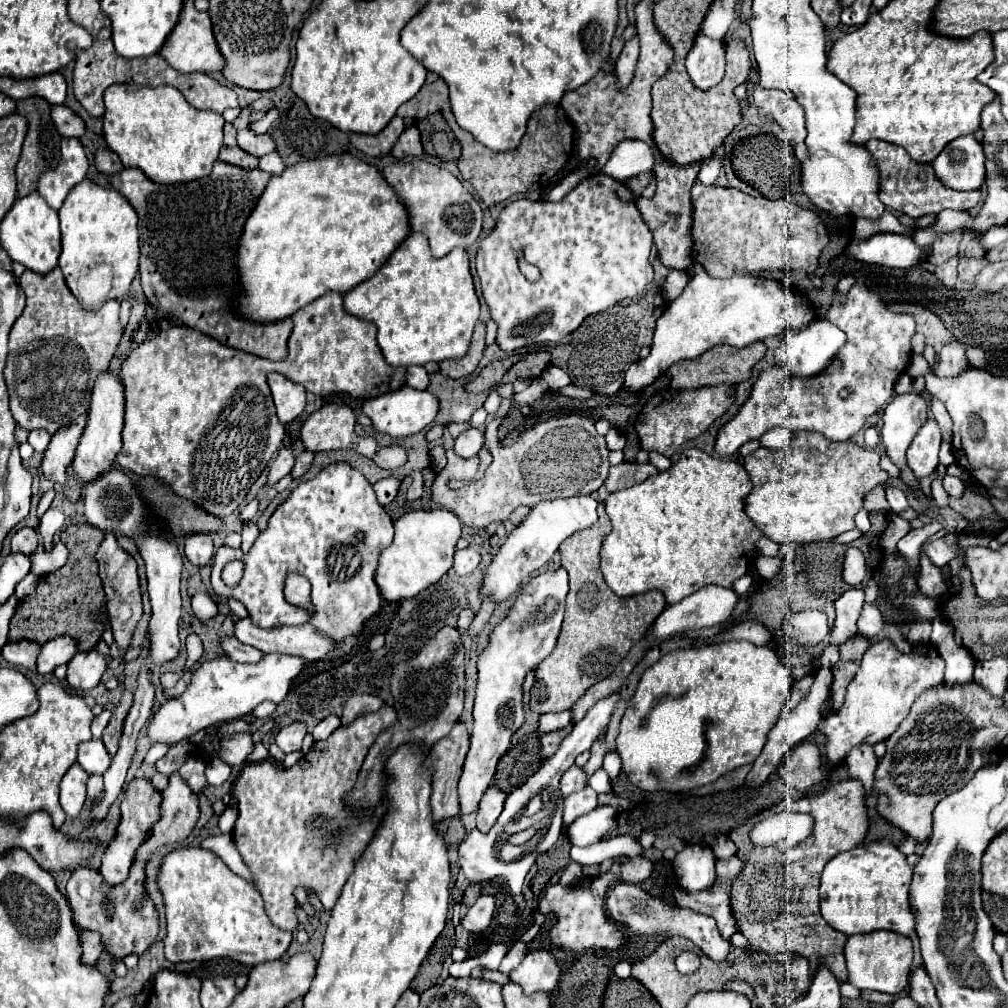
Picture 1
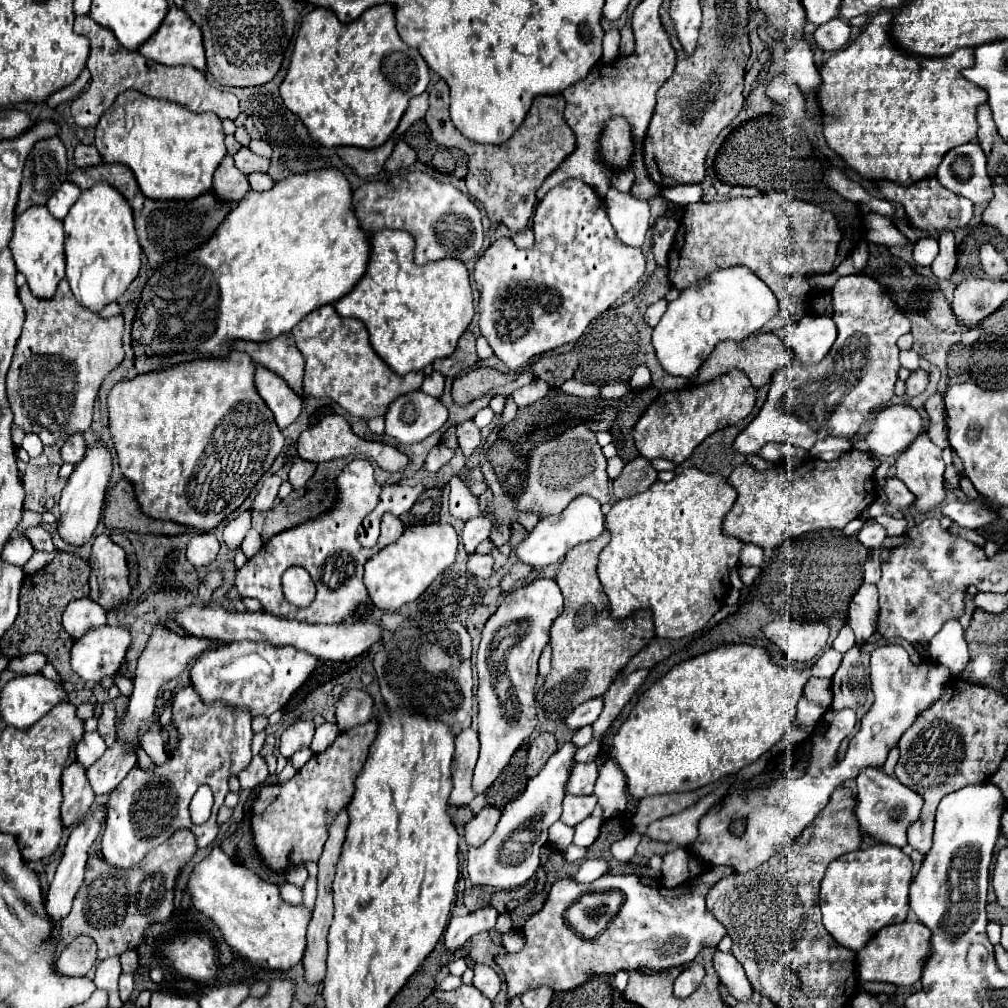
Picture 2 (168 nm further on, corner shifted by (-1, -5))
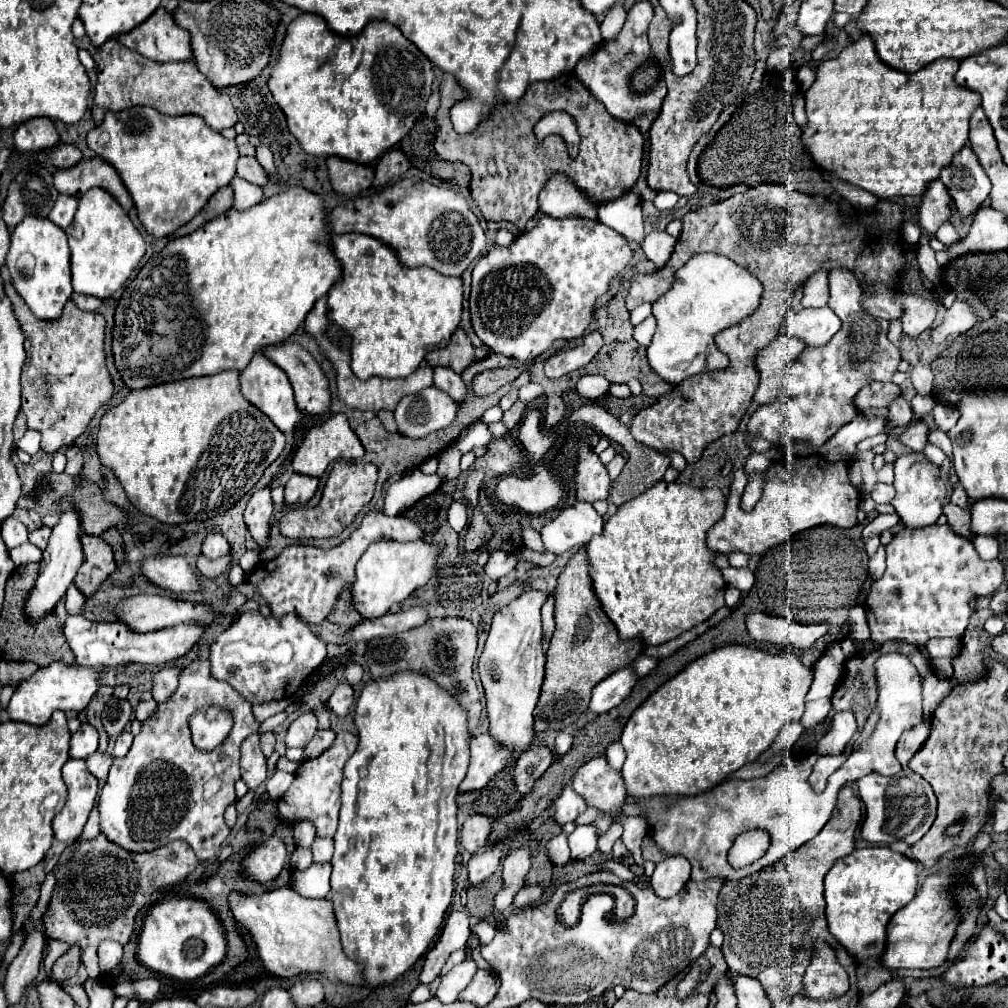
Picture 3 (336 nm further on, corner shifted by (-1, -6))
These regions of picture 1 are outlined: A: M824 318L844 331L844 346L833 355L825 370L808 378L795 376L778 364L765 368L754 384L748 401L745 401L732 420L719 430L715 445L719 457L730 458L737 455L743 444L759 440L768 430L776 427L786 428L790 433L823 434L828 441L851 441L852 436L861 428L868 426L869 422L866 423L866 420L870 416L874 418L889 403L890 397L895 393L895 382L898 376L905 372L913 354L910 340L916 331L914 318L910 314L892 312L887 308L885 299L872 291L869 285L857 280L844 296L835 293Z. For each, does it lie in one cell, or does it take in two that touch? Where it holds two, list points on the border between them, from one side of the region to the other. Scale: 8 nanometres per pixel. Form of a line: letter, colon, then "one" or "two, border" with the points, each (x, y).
A: one

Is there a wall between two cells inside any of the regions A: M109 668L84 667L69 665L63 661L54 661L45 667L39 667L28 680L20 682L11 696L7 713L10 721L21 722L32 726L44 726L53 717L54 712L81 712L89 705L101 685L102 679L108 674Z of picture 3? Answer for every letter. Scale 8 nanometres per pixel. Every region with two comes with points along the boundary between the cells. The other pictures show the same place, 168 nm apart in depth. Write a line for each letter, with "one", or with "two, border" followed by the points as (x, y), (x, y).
A: one

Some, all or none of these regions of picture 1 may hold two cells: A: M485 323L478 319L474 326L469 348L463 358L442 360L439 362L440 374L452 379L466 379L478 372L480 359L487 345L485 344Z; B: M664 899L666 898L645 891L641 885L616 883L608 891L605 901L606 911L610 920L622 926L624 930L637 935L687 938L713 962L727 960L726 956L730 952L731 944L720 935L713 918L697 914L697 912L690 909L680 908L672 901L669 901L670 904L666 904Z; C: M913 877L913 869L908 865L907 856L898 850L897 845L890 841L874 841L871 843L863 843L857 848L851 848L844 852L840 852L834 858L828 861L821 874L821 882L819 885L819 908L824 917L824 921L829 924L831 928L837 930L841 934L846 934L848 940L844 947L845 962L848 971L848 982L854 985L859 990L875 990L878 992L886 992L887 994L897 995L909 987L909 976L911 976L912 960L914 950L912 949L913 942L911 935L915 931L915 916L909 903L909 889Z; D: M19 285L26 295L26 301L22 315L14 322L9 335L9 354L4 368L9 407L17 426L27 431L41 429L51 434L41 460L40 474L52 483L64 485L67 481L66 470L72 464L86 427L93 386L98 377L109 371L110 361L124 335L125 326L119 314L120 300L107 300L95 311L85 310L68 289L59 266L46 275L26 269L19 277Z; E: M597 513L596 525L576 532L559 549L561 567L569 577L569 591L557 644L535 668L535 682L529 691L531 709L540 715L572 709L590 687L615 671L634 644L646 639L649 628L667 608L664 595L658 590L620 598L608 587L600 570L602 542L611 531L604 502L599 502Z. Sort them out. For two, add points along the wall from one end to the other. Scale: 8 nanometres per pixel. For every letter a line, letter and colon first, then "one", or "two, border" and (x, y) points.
A: one
B: one
C: two, border (848, 937), (853, 934), (867, 933), (875, 929), (891, 929), (910, 937)
D: two, border (86, 413), (78, 415), (68, 426), (58, 429), (51, 435)
E: one

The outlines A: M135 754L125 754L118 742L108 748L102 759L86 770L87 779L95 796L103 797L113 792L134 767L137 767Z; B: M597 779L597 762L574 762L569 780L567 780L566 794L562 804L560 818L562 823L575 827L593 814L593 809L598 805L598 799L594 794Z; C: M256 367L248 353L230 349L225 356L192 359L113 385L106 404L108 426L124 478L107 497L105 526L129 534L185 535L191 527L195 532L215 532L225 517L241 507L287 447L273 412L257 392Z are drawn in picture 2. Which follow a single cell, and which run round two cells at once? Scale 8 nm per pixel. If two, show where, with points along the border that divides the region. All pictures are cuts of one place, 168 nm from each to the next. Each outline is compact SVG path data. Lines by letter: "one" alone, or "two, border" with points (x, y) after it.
A: one
B: two, border (566, 793), (569, 792), (574, 795), (593, 794)
C: two, border (124, 478), (133, 486), (139, 506), (146, 514), (154, 518), (180, 523), (187, 530)

